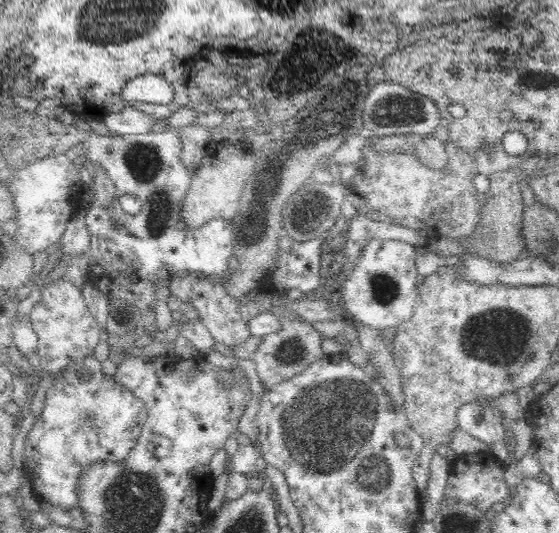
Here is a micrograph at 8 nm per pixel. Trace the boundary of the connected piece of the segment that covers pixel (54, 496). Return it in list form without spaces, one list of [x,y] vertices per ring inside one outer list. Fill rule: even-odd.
[[[94,357],[82,358],[78,361],[71,361],[70,365],[67,367],[66,373],[61,377],[55,379],[51,389],[48,389],[45,395],[45,402],[42,412],[33,424],[32,428],[27,433],[25,441],[25,454],[26,459],[24,460],[24,469],[28,473],[27,479],[31,481],[31,487],[33,489],[33,495],[38,499],[38,501],[48,502],[60,509],[72,509],[74,507],[78,508],[80,505],[80,500],[78,500],[78,481],[80,479],[80,473],[84,469],[88,469],[92,463],[105,463],[112,462],[118,463],[126,459],[130,454],[130,451],[136,447],[138,439],[140,438],[140,433],[146,419],[148,417],[148,412],[144,402],[134,395],[134,392],[129,391],[126,387],[121,387],[116,381],[103,373],[100,361]],[[82,371],[91,371],[93,377],[90,380],[84,380],[82,378]]]

